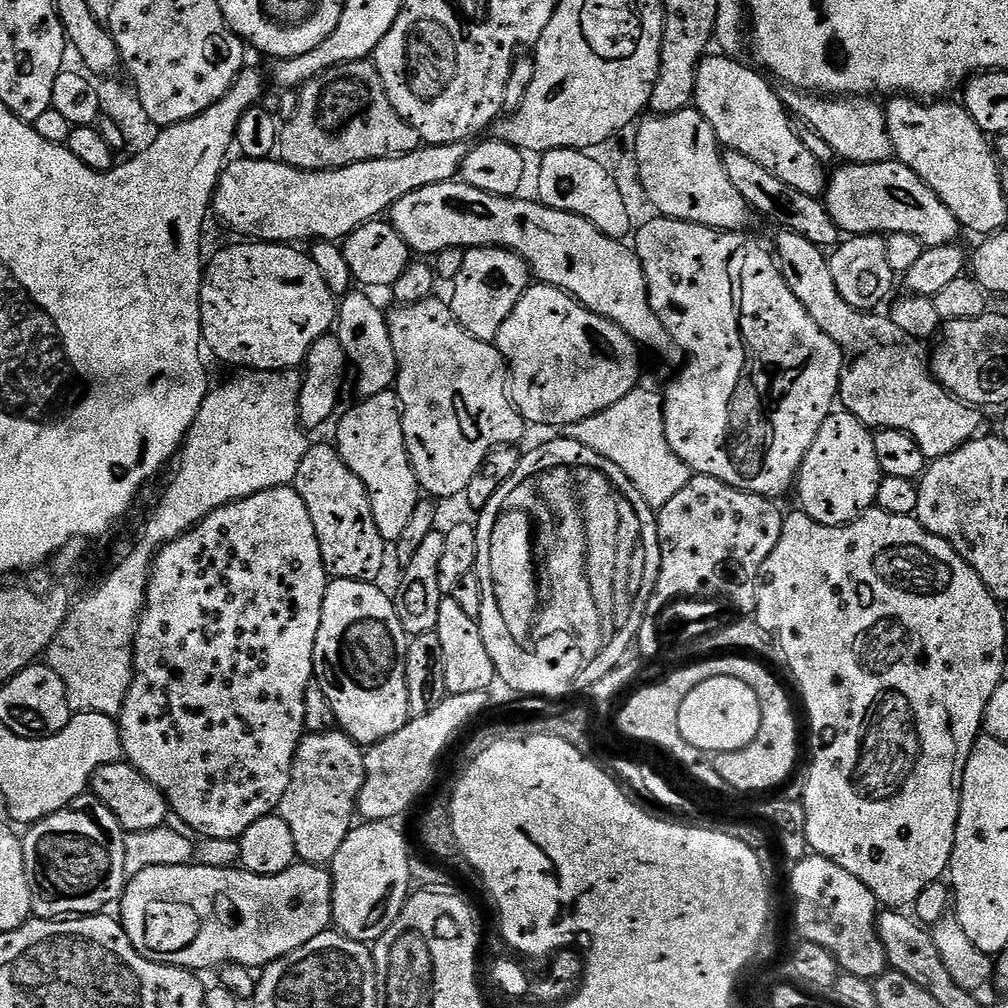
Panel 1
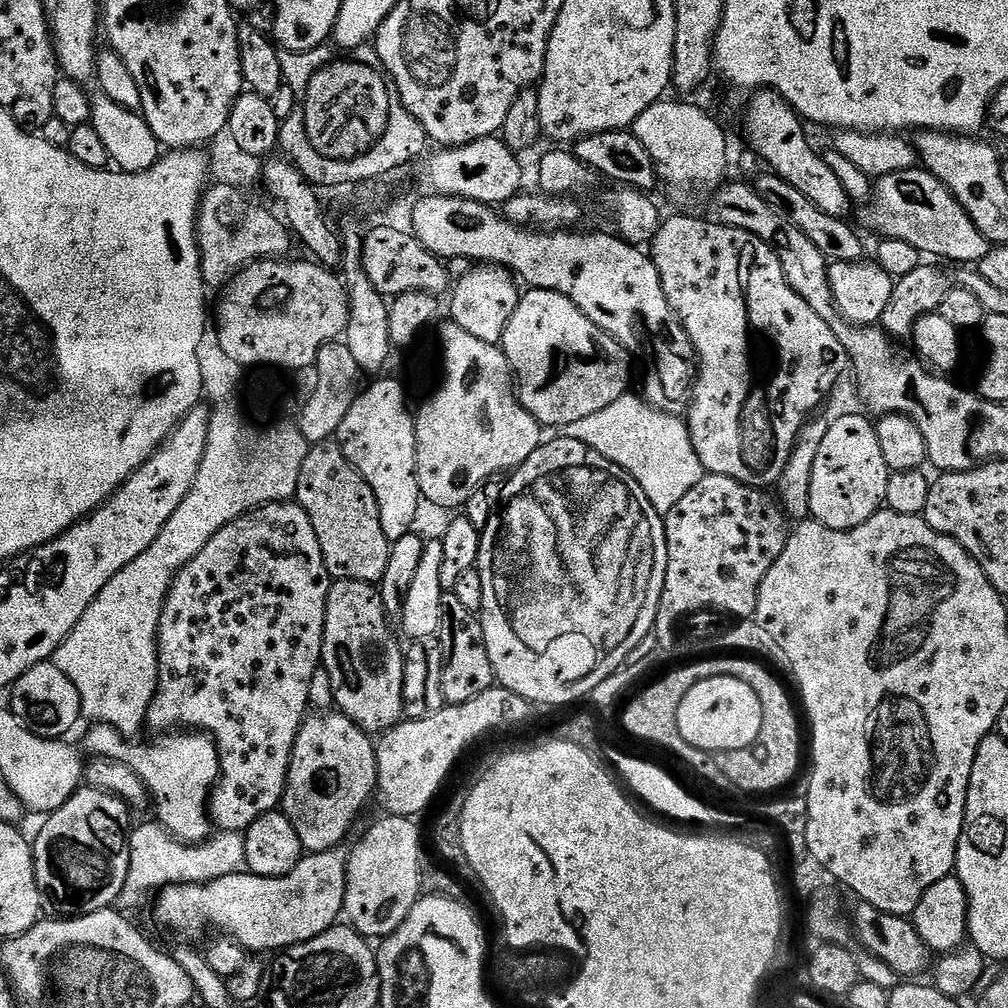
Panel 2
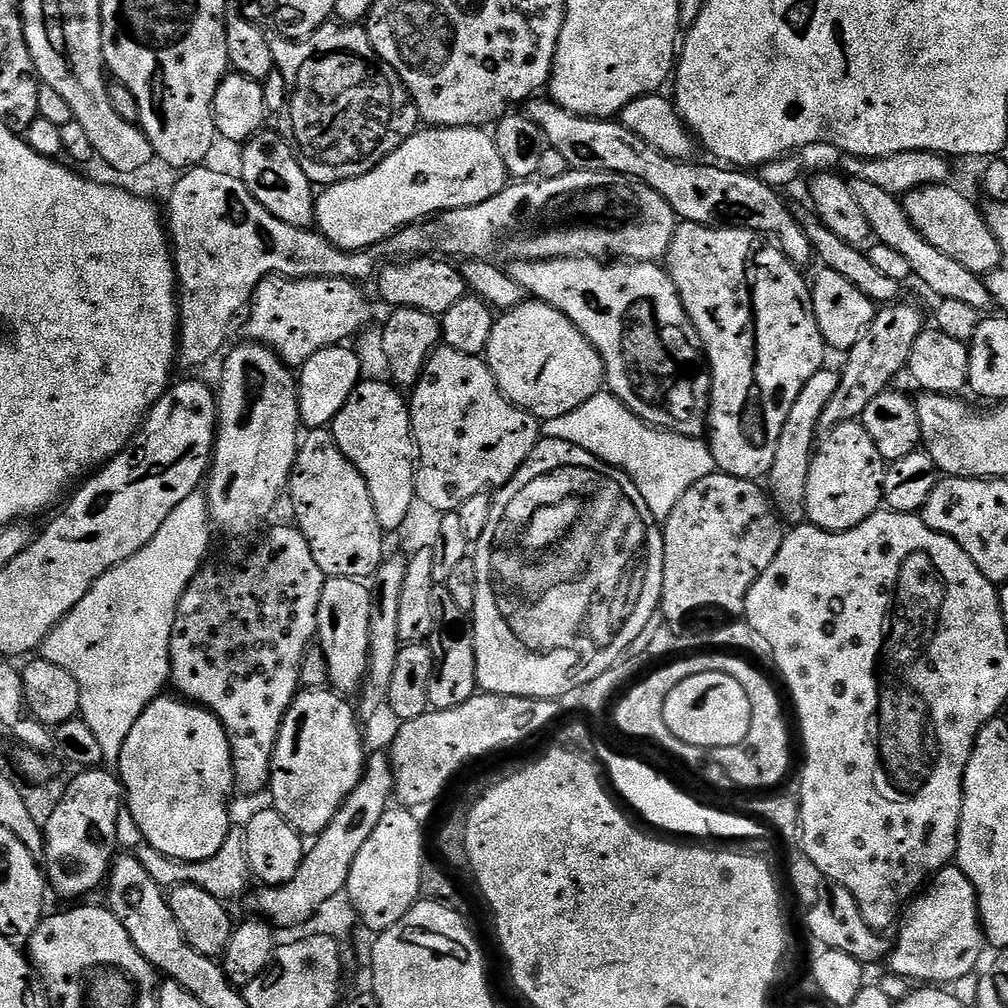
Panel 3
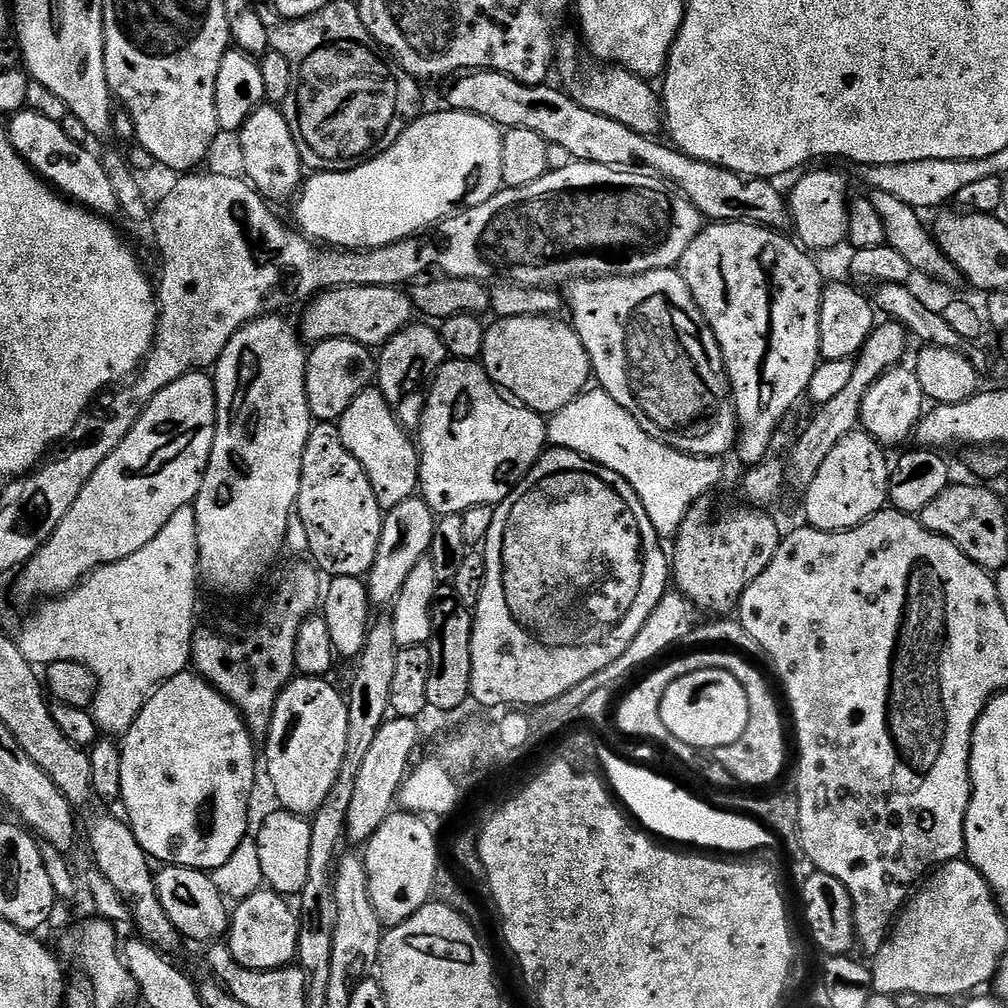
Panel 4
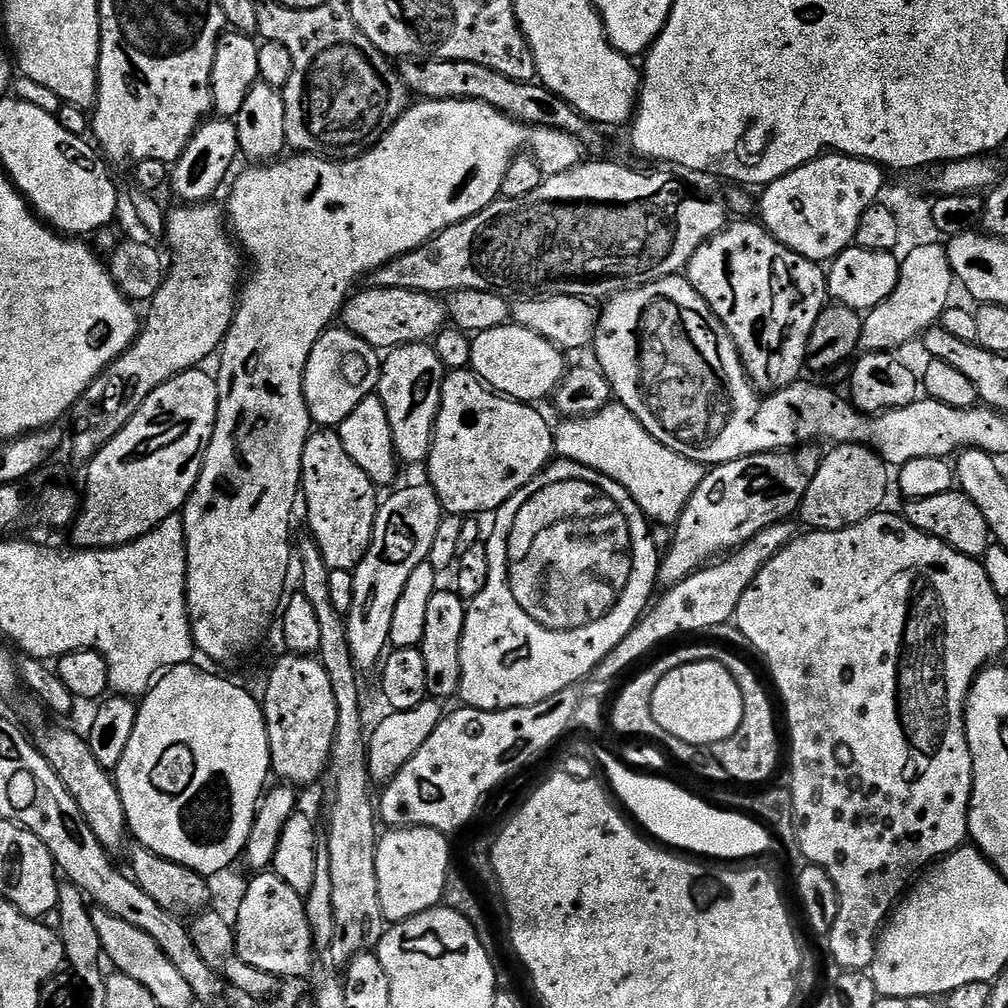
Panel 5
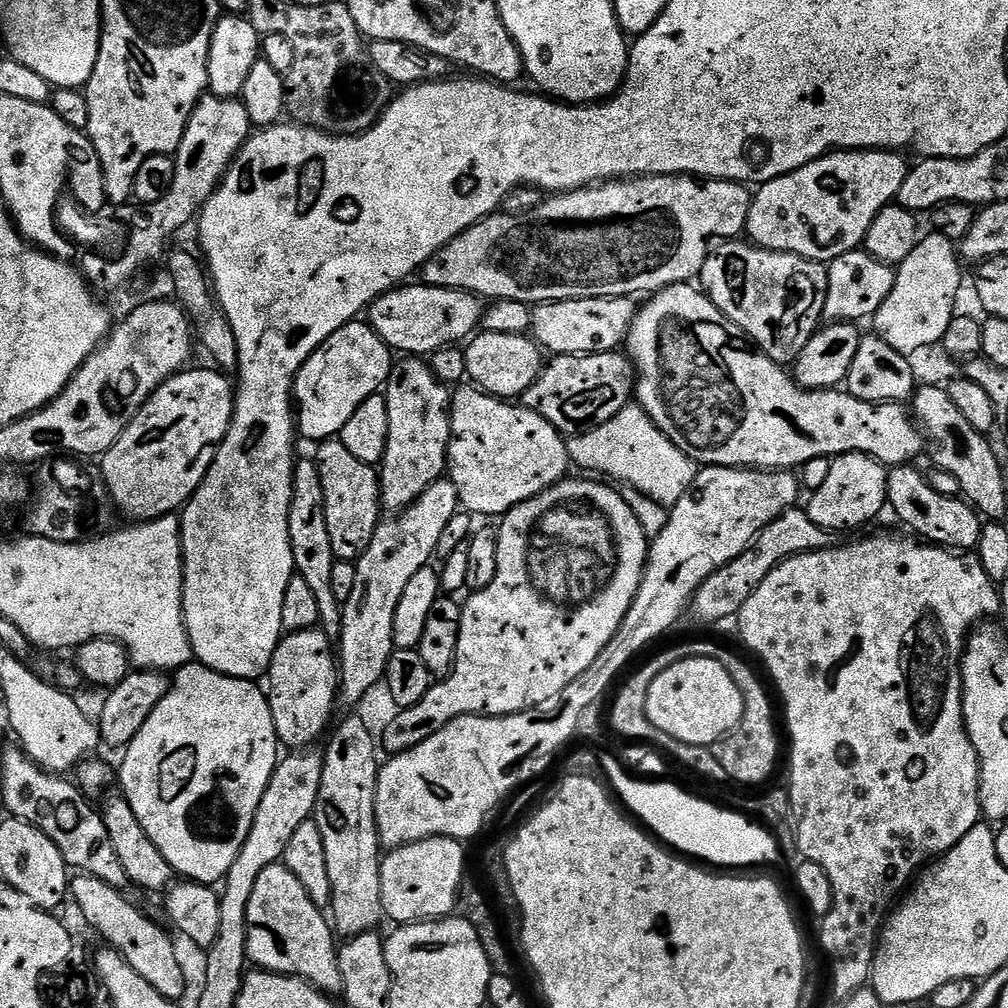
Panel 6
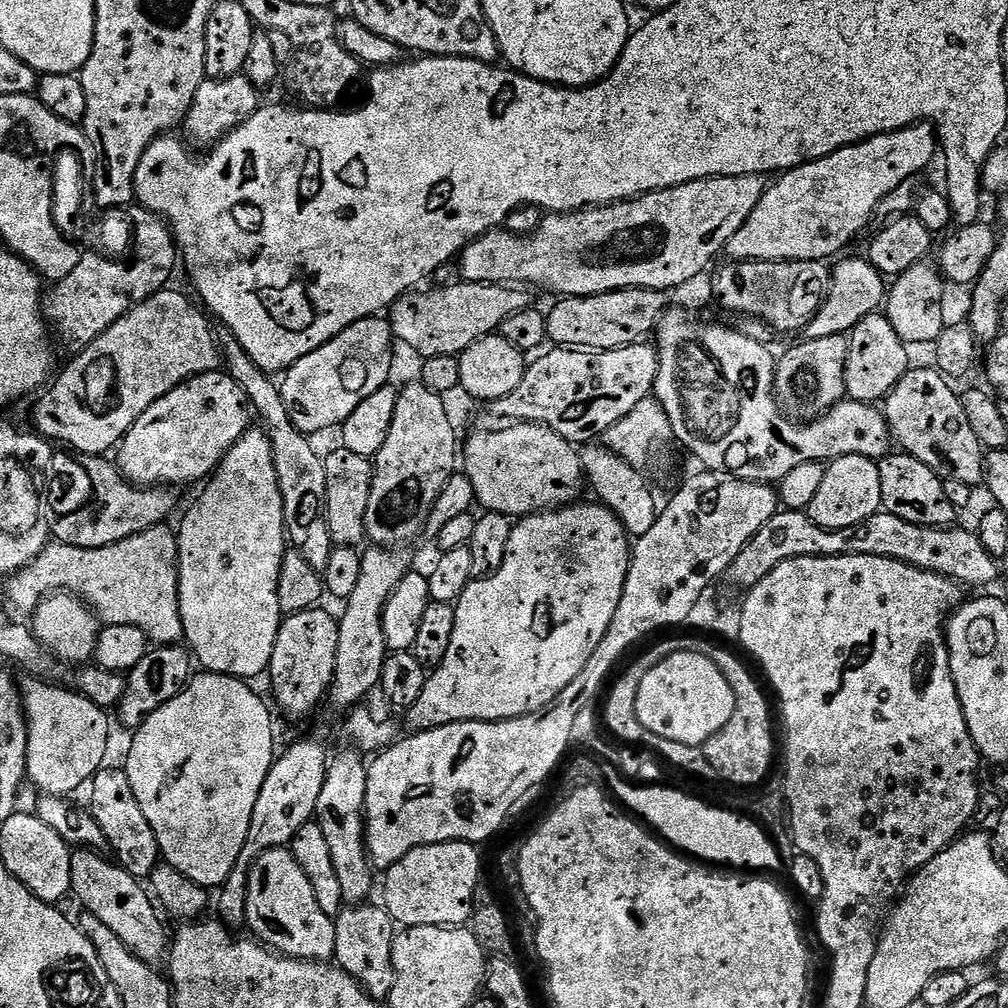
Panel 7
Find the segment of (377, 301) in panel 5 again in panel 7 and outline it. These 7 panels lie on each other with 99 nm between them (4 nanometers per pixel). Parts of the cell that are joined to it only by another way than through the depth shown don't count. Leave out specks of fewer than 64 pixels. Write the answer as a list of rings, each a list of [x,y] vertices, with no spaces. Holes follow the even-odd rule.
[[[459,282],[449,288],[436,288],[433,292],[416,290],[405,294],[392,305],[390,323],[393,337],[408,348],[413,348],[420,358],[430,356],[455,356],[465,352],[474,342],[493,335],[510,314],[518,314],[529,307],[530,300],[523,287],[507,284],[470,284]]]

